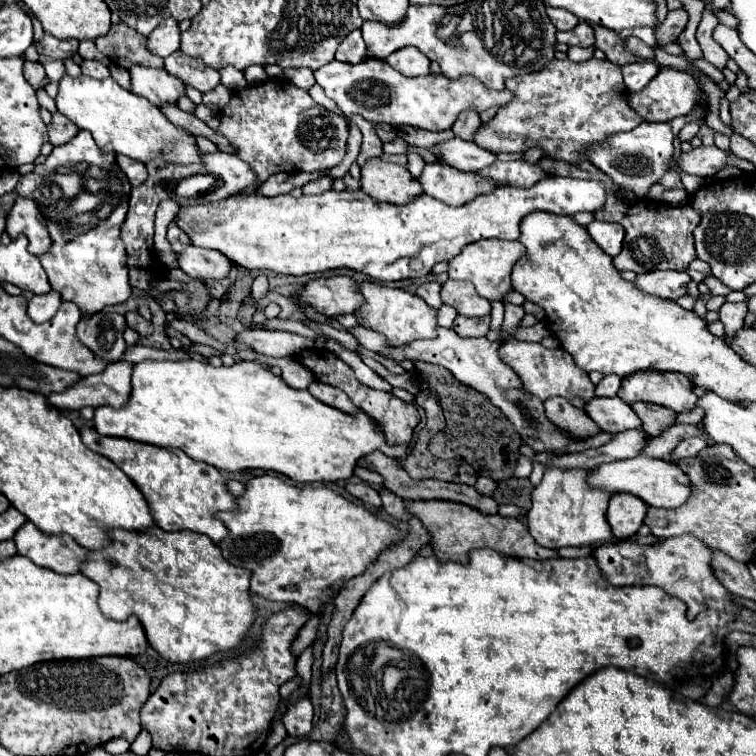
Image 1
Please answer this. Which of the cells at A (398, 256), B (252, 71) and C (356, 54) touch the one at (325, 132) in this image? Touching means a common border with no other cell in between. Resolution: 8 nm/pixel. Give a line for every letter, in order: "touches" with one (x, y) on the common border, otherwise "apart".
A: touches (248, 194)
B: touches (258, 83)
C: apart

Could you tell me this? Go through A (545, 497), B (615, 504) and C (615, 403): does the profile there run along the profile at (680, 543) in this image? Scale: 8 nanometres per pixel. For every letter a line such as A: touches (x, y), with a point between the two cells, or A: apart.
A: touches (606, 543)
B: touches (623, 539)
C: apart

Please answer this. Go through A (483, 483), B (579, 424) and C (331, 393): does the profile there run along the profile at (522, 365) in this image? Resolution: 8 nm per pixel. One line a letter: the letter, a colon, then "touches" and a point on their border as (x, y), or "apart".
A: apart
B: touches (558, 395)
C: apart

